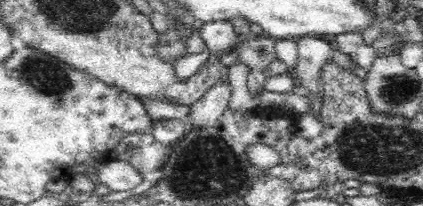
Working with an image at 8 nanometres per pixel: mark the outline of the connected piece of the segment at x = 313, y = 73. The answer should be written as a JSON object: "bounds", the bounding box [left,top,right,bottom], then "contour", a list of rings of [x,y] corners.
{"bounds":[295,35,333,96],"contour":[[[305,35],[295,44],[298,54],[297,69],[303,83],[314,92],[315,96],[323,96],[323,81],[319,77],[319,72],[333,53],[333,42],[316,35]]]}

